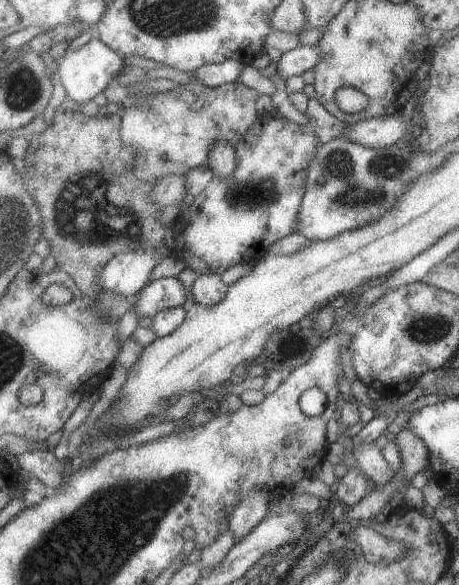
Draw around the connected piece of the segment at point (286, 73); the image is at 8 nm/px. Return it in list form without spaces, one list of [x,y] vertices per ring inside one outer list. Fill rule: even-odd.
[[[303,46],[284,53],[278,62],[277,74],[281,74],[285,80],[303,75],[307,70],[314,69],[321,60],[321,46]]]

